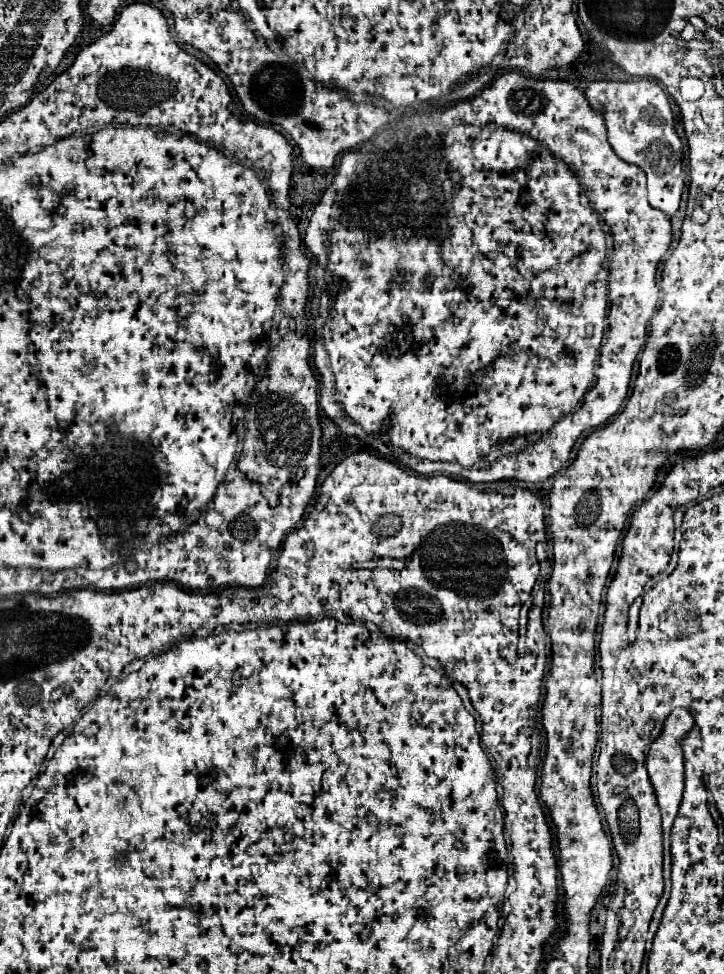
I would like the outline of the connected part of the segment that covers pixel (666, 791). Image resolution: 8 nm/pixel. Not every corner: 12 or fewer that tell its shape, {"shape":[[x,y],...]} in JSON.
{"shape":[[684,708],[672,710],[646,758],[664,830],[664,894],[648,942],[670,896],[670,828],[682,792],[680,738],[692,728]]}

